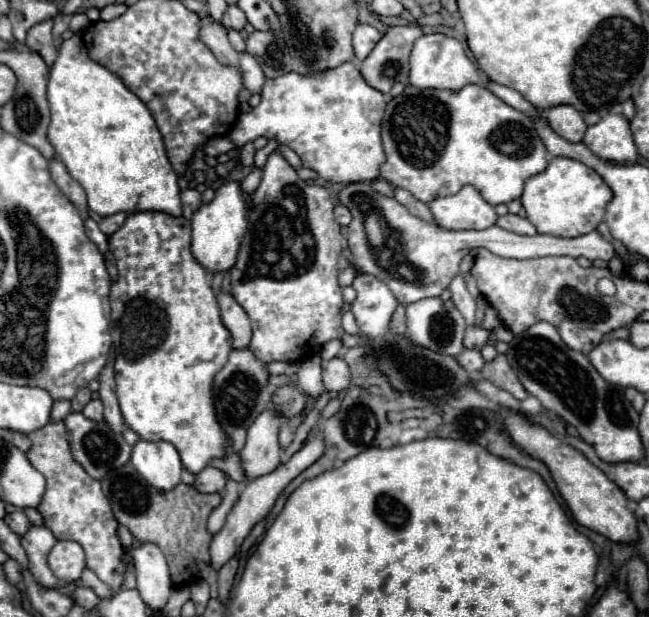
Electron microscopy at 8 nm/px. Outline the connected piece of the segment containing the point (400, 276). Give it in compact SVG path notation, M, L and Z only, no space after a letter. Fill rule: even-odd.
M352 183L340 191L338 199L352 213L352 223L348 225L346 239L348 239L350 251L354 255L352 265L356 269L356 275L368 273L368 275L374 275L376 279L384 281L402 305L414 303L414 301L426 299L426 297L438 297L450 285L450 281L456 275L460 275L458 265L460 265L462 257L470 249L476 249L476 247L486 247L500 257L512 257L512 259L570 255L570 257L586 257L590 261L594 261L594 259L608 261L608 259L616 257L612 243L606 241L598 231L592 231L592 233L586 233L586 235L574 237L574 239L560 239L554 235L528 237L528 235L510 233L510 231L500 229L496 225L486 229L486 231L448 231L448 229L438 227L436 223L428 223L420 217L414 217L396 199L384 197L384 195L372 191L370 183ZM370 211L380 213L386 219L386 223L400 233L402 243L386 243L382 249L370 247L366 233L364 233L364 217Z

